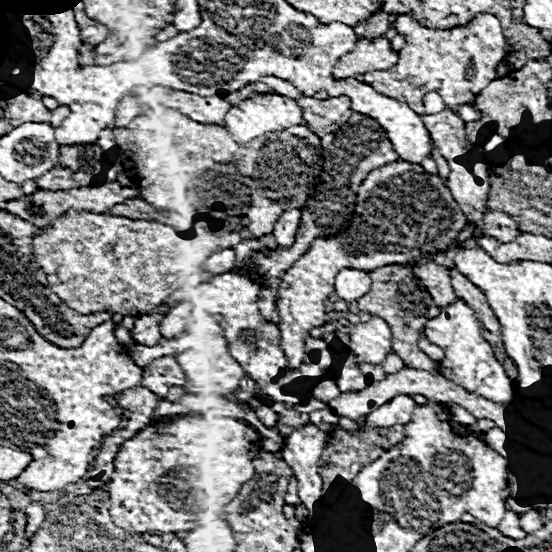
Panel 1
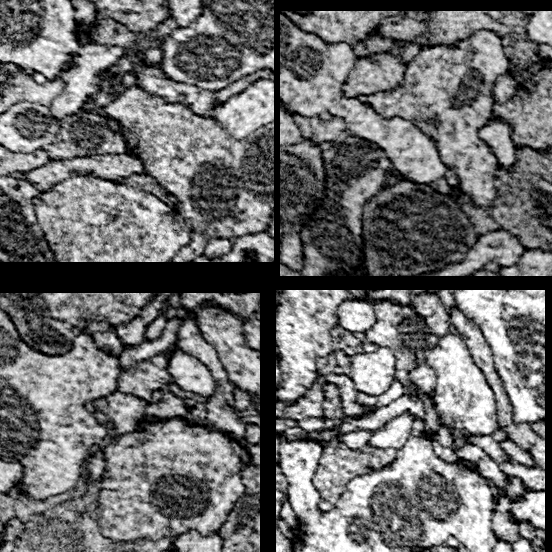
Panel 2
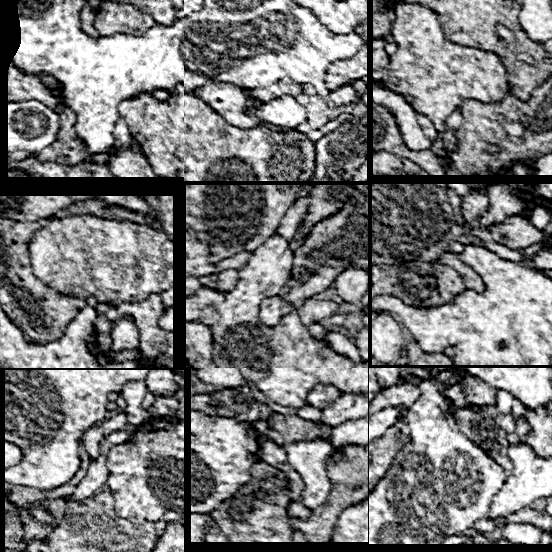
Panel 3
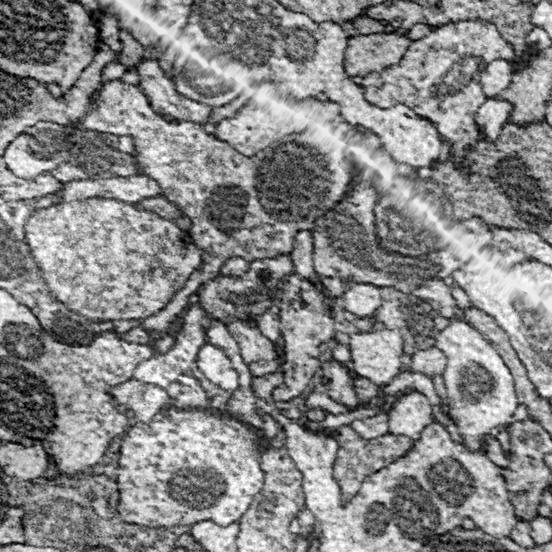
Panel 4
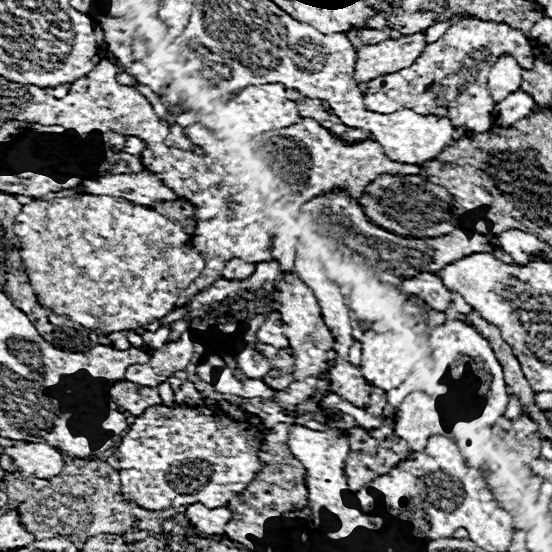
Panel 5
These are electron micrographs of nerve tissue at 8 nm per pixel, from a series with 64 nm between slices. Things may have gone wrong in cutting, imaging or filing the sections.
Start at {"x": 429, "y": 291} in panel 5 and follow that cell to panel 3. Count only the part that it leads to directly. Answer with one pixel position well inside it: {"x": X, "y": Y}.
{"x": 449, "y": 282}

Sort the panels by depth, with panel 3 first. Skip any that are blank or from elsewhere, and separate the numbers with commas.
3, 1, 2, 4, 5

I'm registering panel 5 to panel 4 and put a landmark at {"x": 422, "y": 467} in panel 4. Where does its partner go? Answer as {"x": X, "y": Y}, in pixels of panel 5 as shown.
{"x": 423, "y": 474}

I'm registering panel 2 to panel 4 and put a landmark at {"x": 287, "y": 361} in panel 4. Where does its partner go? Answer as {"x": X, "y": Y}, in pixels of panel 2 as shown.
{"x": 283, "y": 372}

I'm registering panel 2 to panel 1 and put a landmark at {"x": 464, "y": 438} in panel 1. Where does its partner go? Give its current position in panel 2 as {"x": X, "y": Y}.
{"x": 453, "y": 466}

